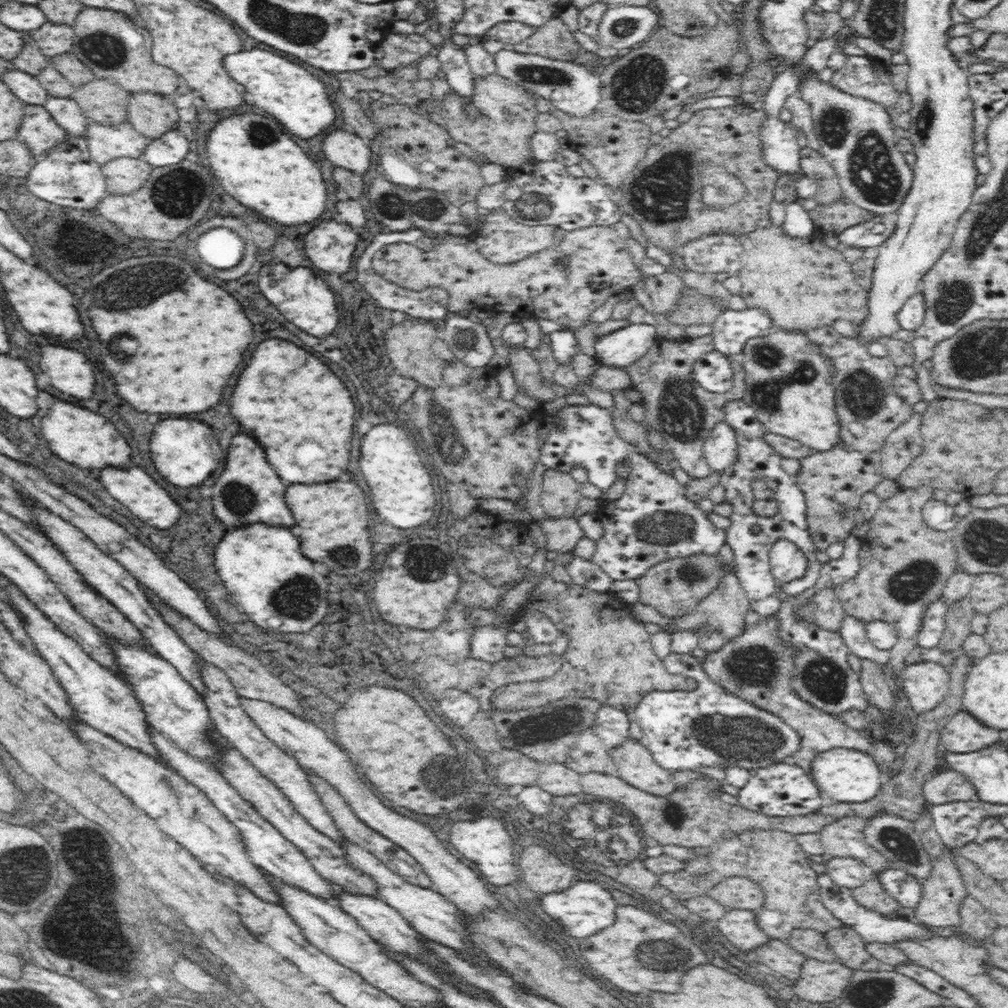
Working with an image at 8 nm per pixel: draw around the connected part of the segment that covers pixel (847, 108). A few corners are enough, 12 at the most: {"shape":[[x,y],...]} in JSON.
{"shape":[[806,74],[821,156],[843,196],[895,215],[912,167],[880,102]]}

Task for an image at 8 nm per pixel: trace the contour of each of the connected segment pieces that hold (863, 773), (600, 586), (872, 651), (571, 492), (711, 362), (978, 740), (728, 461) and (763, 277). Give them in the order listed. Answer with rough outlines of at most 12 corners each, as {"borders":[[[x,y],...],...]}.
{"borders":[[[818,754],[810,776],[828,802],[866,802],[885,779],[872,754]],[[574,555],[566,571],[577,586],[605,595],[612,578]],[[847,614],[837,632],[850,654],[888,669],[890,652],[870,643],[864,622]],[[548,468],[539,503],[550,517],[572,517],[583,497],[571,473]],[[708,351],[691,368],[704,390],[728,392],[735,376],[728,357]],[[968,711],[950,718],[940,749],[968,753],[1004,741]],[[722,420],[704,441],[709,467],[721,473],[737,454],[734,429]],[[737,235],[740,295],[774,330],[860,324],[842,248]]]}

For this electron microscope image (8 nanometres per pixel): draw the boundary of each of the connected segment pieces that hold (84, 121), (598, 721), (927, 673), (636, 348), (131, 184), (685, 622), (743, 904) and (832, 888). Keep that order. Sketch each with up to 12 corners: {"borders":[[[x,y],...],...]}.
{"borders":[[[73,97],[44,106],[69,139],[81,142],[88,118]],[[603,706],[596,714],[594,731],[606,749],[618,748],[630,738],[630,715]],[[934,662],[904,668],[899,695],[918,715],[936,708],[952,683]],[[655,326],[597,338],[591,353],[600,365],[624,367],[655,341]],[[142,158],[101,166],[107,193],[127,195],[150,177]],[[734,573],[690,615],[670,620],[639,601],[632,617],[664,631],[745,630],[750,604]],[[726,877],[710,895],[729,910],[755,912],[764,905],[760,885]],[[818,875],[820,899],[866,943],[894,945],[932,933],[909,915],[892,919],[858,904],[851,889]]]}

